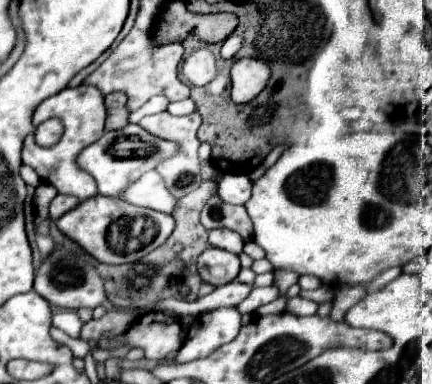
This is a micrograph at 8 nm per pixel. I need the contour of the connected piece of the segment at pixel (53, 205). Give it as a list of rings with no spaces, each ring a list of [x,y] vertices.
[[[58,194],[52,202],[50,202],[50,218],[58,220],[62,214],[66,214],[68,210],[72,210],[74,206],[78,206],[78,198],[76,196],[68,196],[68,194]]]

